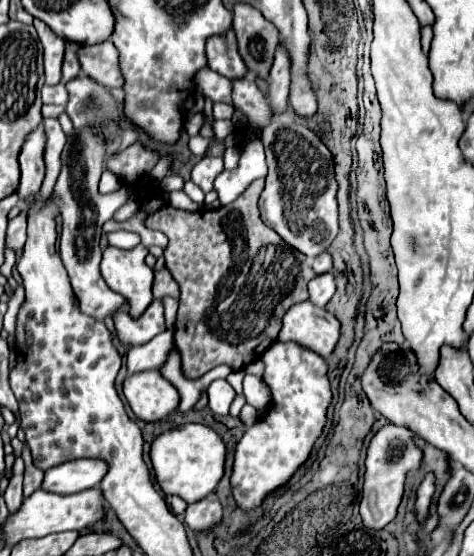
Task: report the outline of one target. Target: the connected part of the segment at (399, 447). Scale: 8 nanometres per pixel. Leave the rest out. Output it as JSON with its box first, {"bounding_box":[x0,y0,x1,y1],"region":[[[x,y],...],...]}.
{"bounding_box":[361,425,421,529],"region":[[[385,425],[375,433],[371,445],[367,449],[365,459],[365,483],[363,483],[363,499],[361,499],[361,519],[369,529],[383,529],[397,515],[397,507],[403,497],[405,477],[411,471],[417,471],[421,465],[421,451],[413,443],[413,431],[397,425]]]}

